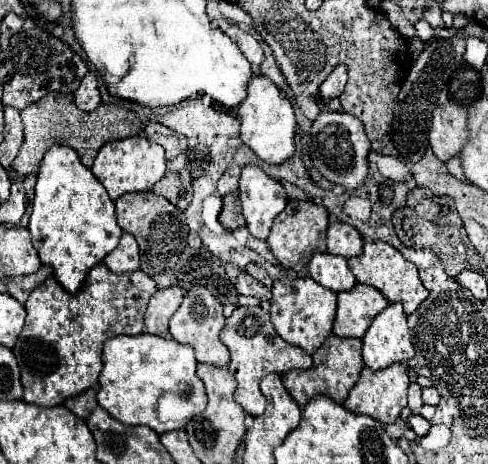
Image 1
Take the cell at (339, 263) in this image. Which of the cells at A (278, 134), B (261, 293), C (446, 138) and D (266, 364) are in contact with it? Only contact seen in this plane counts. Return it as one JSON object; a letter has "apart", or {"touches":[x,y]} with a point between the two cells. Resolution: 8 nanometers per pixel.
{"A":"apart","B":"apart","C":"apart","D":"apart"}

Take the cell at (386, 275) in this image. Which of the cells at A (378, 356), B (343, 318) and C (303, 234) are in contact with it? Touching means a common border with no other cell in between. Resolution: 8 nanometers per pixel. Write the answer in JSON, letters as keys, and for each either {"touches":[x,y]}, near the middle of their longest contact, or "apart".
{"A":{"touches":[401,305]},"B":{"touches":[375,289]},"C":"apart"}

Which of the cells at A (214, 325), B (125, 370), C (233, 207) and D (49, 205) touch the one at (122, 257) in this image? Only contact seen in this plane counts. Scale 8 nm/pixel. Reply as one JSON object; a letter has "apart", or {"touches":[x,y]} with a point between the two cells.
{"A":"apart","B":"apart","C":"apart","D":{"touches":[113,248]}}

